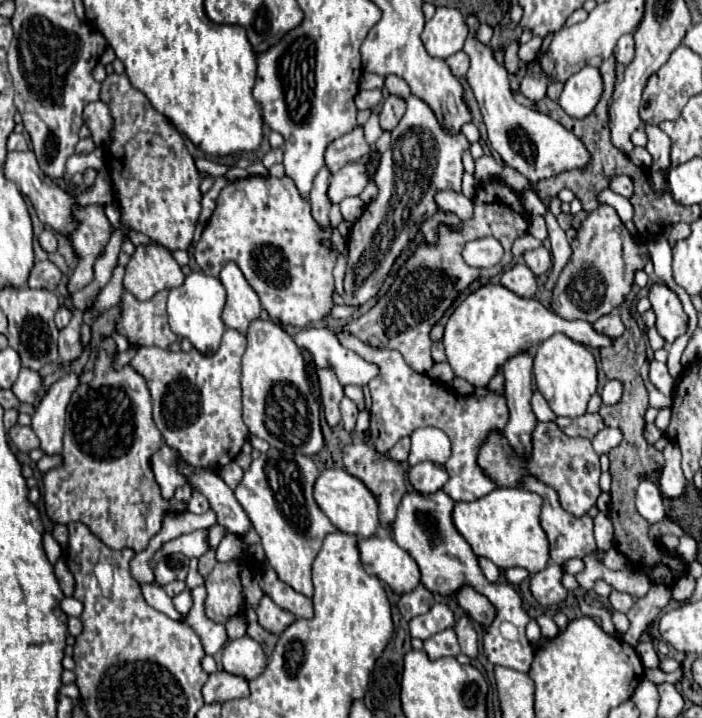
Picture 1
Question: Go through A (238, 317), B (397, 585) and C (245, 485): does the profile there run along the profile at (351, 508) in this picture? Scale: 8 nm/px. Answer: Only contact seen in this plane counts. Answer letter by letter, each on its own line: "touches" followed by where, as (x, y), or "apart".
A: apart
B: touches (369, 536)
C: touches (318, 506)

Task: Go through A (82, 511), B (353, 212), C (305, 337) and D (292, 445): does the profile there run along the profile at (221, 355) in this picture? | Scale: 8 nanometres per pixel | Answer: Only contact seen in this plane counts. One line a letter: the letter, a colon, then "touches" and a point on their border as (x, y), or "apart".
A: touches (151, 400)
B: apart
C: apart
D: touches (241, 386)

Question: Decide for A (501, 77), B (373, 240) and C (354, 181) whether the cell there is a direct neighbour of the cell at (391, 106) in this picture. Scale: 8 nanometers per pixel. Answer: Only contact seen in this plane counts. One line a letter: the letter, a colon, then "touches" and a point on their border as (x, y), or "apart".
A: apart
B: touches (401, 117)
C: apart

